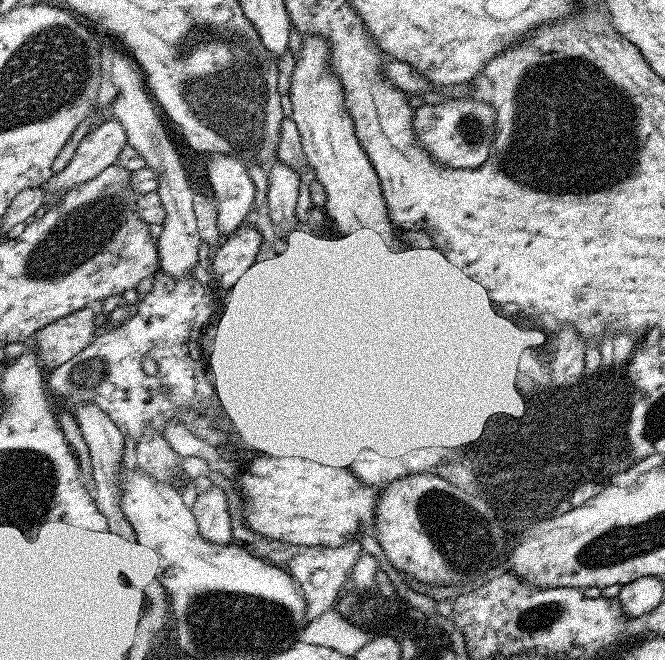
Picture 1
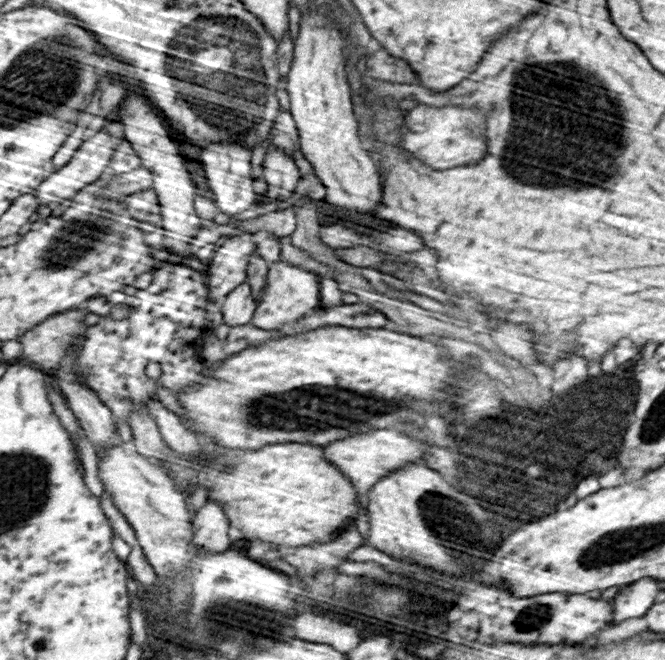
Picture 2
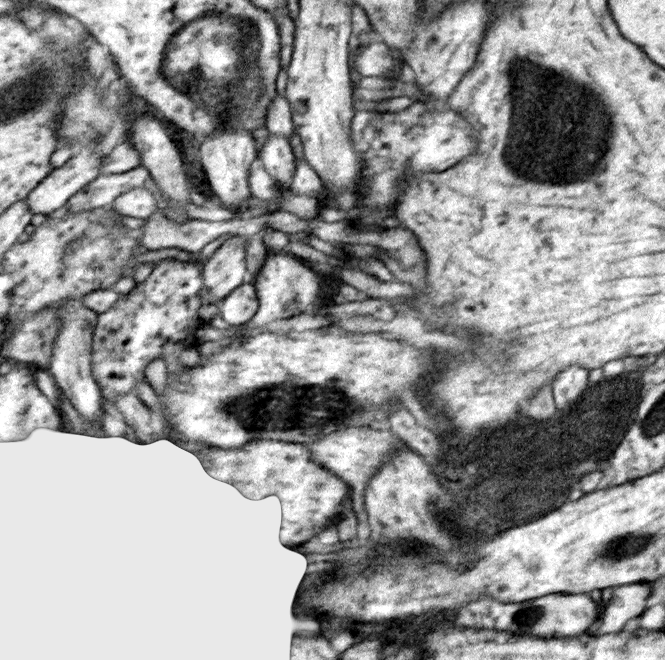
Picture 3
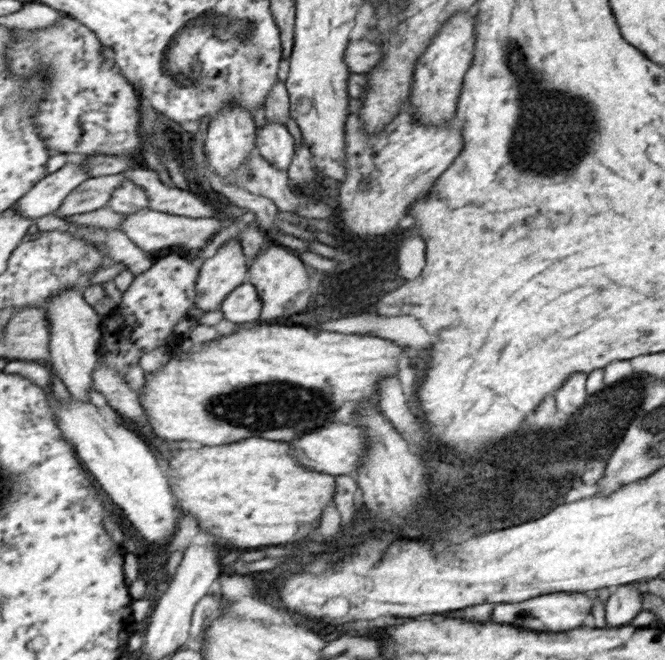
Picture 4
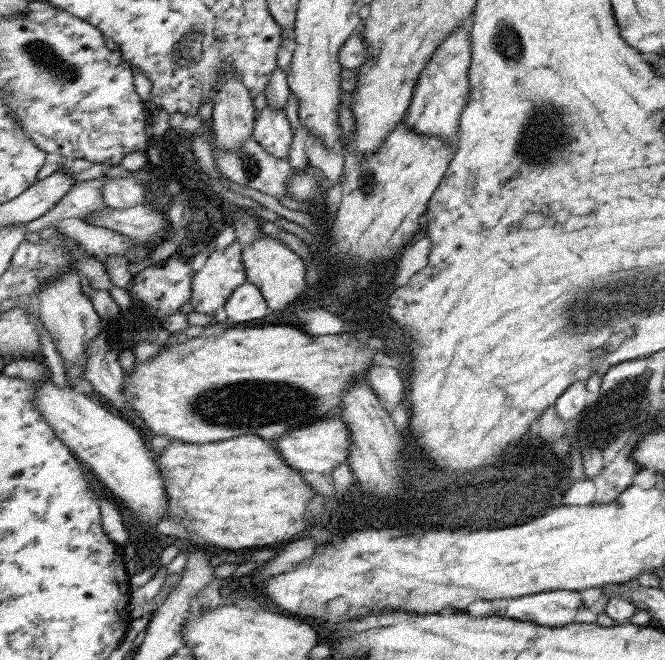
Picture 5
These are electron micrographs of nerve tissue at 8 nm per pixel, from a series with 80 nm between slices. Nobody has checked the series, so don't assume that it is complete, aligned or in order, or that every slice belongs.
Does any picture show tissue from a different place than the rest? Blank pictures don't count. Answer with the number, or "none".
none

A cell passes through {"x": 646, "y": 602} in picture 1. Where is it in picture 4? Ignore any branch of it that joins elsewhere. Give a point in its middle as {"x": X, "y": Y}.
{"x": 626, "y": 602}

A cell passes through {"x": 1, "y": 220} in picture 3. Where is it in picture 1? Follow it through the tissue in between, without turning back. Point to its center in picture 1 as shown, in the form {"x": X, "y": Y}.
{"x": 26, "y": 204}

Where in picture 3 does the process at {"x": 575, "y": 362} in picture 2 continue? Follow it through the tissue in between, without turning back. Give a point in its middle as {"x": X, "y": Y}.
{"x": 572, "y": 381}

